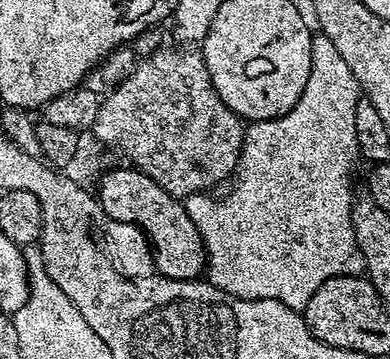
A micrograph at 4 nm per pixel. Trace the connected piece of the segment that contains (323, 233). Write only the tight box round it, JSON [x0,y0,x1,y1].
[183,34,364,310]

